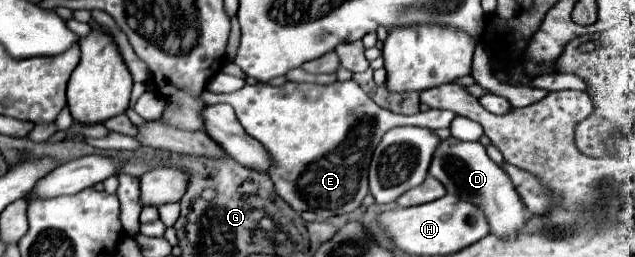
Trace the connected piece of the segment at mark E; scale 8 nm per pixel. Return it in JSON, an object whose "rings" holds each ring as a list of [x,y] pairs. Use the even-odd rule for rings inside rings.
{"rings":[[[353,80],[327,86],[297,82],[287,82],[283,86],[245,84],[233,94],[205,90],[203,102],[205,105],[227,102],[233,106],[245,132],[271,152],[273,168],[269,176],[273,178],[277,194],[289,202],[293,210],[311,210],[319,220],[349,214],[361,206],[369,192],[367,172],[373,150],[387,130],[395,126],[449,128],[455,118],[451,110],[427,110],[413,116],[393,114],[379,108]]]}

